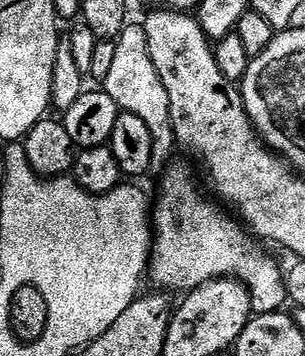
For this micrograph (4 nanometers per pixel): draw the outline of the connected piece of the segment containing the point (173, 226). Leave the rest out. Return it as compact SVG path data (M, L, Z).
M174 160L160 178L161 194L155 197L151 209L155 236L147 270L148 280L153 280L158 290L174 289L177 295L181 295L208 281L232 277L249 288L254 314L278 312L284 306L281 304L287 301L283 269L277 266L275 258L265 257L260 249L262 246L246 232L240 220L229 218L216 200L208 201L197 190L194 166L189 165Z

